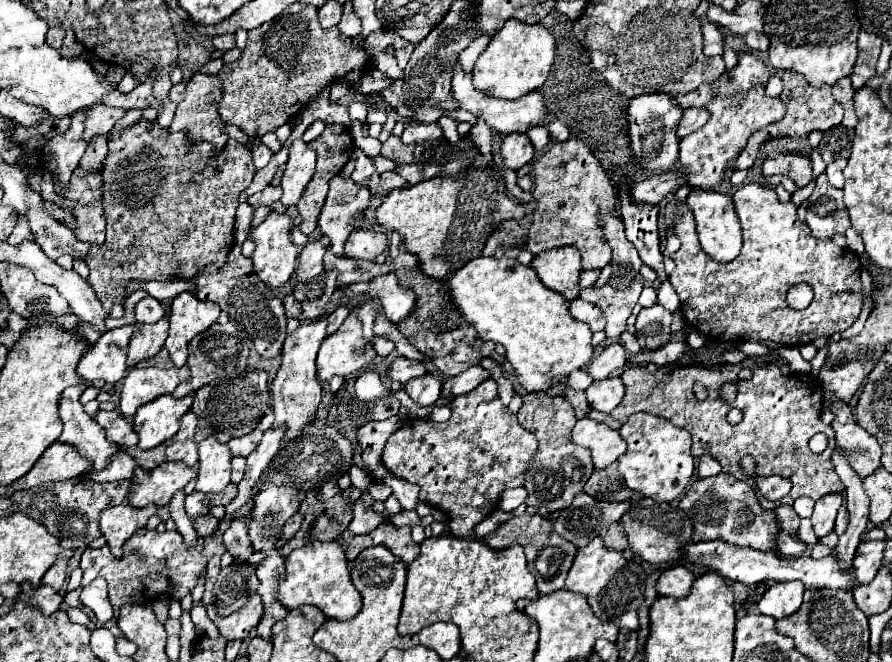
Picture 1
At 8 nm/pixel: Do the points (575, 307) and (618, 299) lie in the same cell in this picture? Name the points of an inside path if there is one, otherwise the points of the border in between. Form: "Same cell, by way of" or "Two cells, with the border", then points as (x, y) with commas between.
Two cells, with the border (579, 297), (583, 298), (584, 300), (587, 300), (588, 302), (597, 304), (602, 309), (603, 315), (606, 317), (607, 320), (605, 331)

